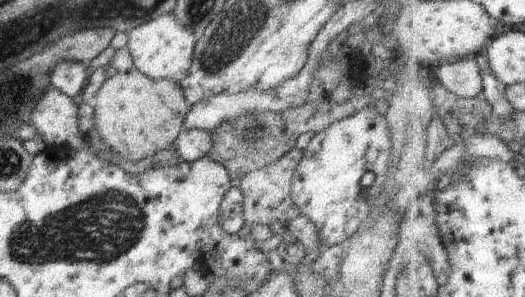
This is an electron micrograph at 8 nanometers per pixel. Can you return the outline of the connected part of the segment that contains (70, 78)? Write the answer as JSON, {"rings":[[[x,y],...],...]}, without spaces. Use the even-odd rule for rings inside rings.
{"rings":[[[60,60],[50,72],[50,85],[62,94],[74,98],[83,92],[89,73],[86,63]]]}

